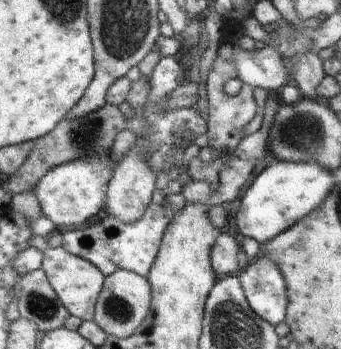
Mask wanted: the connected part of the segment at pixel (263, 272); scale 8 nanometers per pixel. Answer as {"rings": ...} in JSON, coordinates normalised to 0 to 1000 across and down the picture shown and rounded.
{"rings":[[[768,725],[695,788],[724,842],[727,874],[751,900],[789,928],[836,923],[850,854],[839,848],[839,797],[806,748]]]}

